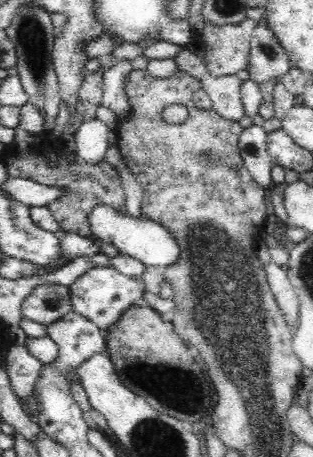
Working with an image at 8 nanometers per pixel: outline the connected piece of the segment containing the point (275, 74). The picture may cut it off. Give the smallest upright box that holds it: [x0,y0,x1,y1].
[247,18,292,84]

